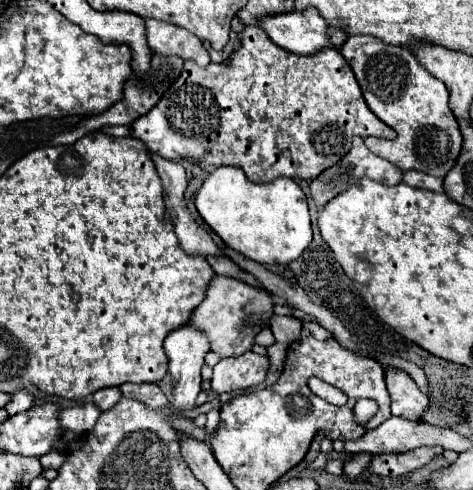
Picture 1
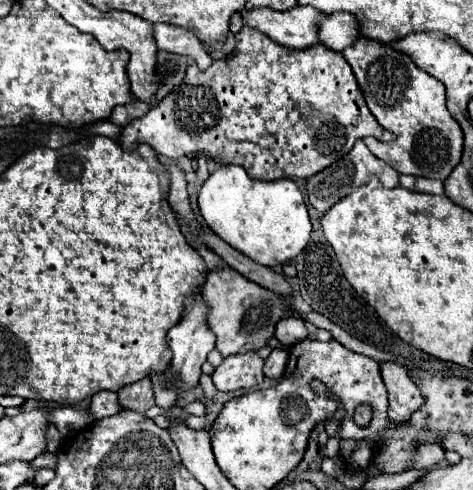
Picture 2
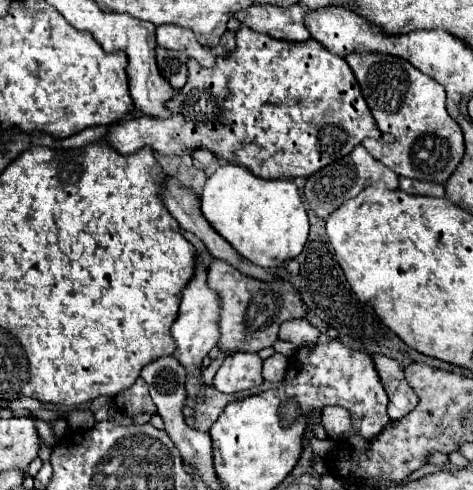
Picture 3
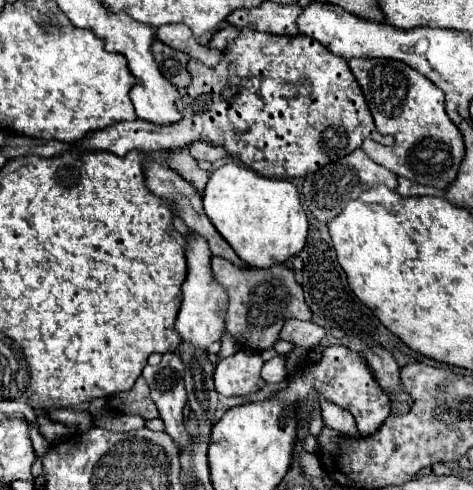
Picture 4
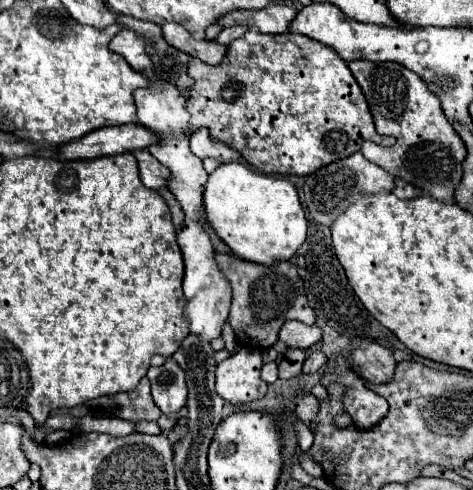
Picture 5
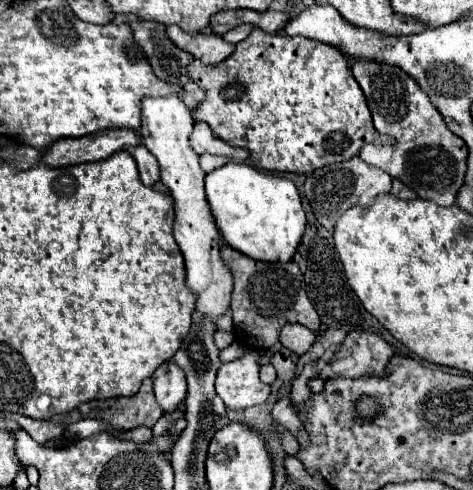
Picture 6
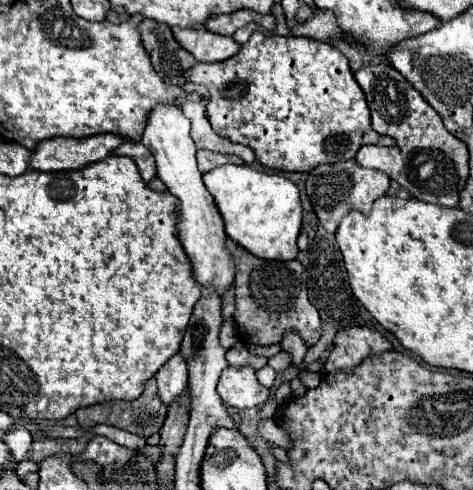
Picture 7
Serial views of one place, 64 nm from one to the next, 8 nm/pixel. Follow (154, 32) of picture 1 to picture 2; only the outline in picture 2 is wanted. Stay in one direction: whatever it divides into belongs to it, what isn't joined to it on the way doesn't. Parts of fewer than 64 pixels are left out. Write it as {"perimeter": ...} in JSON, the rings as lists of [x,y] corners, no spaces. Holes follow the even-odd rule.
{"perimeter":[[[156,24],[154,38],[156,38],[158,48],[194,58],[202,70],[206,70],[212,64],[212,56],[204,50],[202,42],[186,28],[170,26],[170,24]]]}

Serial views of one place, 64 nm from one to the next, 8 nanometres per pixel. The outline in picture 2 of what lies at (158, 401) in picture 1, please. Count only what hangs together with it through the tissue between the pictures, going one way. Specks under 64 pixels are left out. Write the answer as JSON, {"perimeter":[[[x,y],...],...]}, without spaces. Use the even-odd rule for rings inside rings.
{"perimeter":[[[138,380],[130,386],[124,386],[118,390],[118,402],[122,408],[134,410],[134,412],[146,412],[148,408],[154,406],[154,392],[152,392],[152,382]]]}

